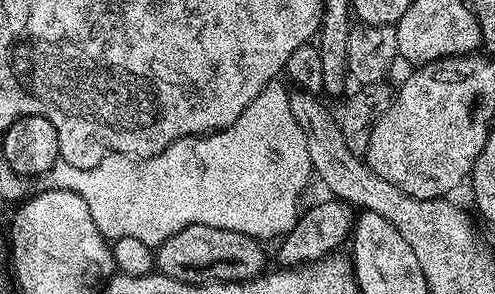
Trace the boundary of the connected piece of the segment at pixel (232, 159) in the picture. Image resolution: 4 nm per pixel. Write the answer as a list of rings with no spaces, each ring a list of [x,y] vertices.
[[[276,84],[270,85],[263,90],[259,96],[251,102],[243,111],[235,123],[231,123],[225,129],[220,129],[217,133],[211,133],[204,137],[184,137],[178,141],[172,141],[162,153],[154,157],[146,157],[138,159],[135,157],[122,157],[120,155],[110,155],[104,157],[99,164],[91,168],[75,168],[62,161],[58,161],[52,166],[47,174],[49,180],[48,186],[52,189],[69,190],[77,194],[87,209],[91,212],[91,219],[94,219],[96,227],[101,232],[101,236],[106,239],[118,241],[126,237],[127,239],[139,239],[139,243],[156,247],[163,244],[172,233],[183,231],[183,227],[188,225],[206,225],[207,227],[219,227],[227,231],[239,231],[248,237],[256,237],[258,239],[266,239],[265,237],[275,237],[281,239],[286,233],[289,233],[296,225],[297,218],[303,212],[303,204],[301,205],[301,196],[305,193],[305,188],[309,185],[309,177],[314,176],[313,164],[311,163],[311,155],[307,155],[307,139],[303,135],[303,131],[299,127],[299,123],[295,123],[295,115],[291,115],[291,105],[289,103],[289,93],[286,90],[276,89]]]

